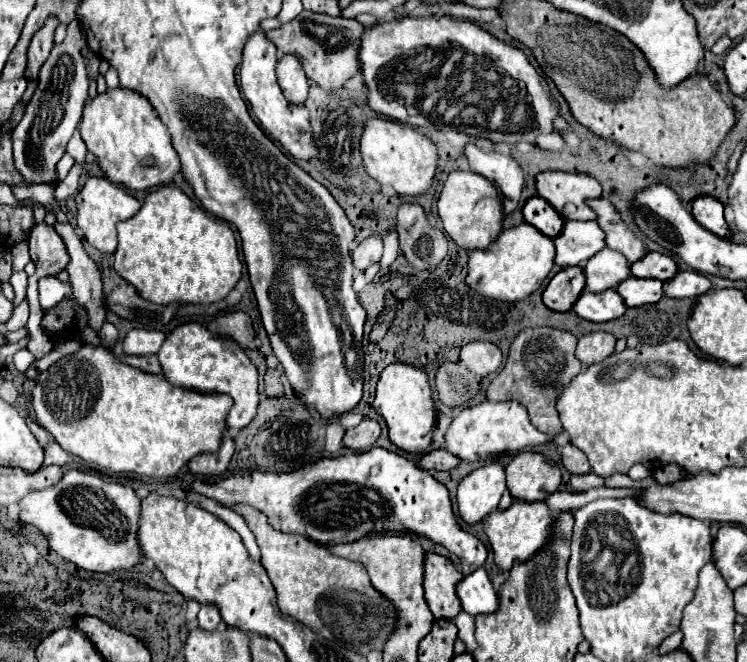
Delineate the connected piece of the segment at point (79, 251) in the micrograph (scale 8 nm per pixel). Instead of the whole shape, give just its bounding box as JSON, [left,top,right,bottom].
[54,223,106,331]

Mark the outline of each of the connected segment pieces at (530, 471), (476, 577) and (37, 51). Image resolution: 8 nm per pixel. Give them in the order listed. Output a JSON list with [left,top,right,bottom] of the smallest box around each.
[[506,451,562,501],[456,567,498,615],[26,15,60,79]]

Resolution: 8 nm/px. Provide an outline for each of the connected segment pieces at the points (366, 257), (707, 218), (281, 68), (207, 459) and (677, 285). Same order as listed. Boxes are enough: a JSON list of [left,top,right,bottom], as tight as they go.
[[352,235,384,269],[692,197,730,237],[276,55,310,105],[188,431,234,475],[664,271,710,299]]

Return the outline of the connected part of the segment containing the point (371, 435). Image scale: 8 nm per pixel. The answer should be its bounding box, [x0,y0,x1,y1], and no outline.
[344,417,380,451]

